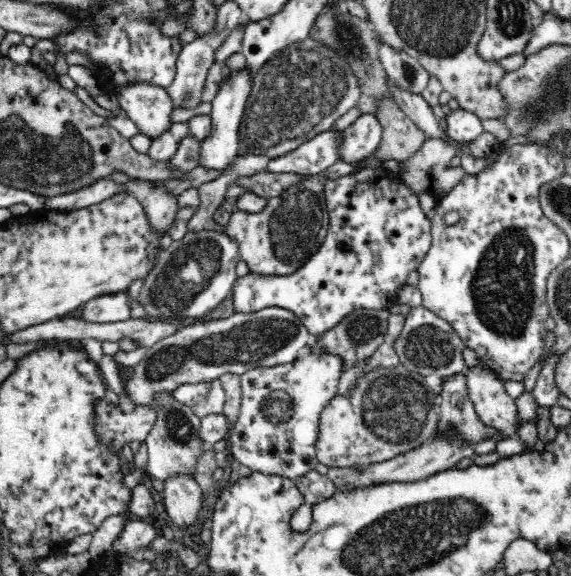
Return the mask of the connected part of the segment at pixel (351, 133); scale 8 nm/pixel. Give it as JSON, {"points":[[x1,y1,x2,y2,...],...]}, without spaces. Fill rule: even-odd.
{"points":[[360,114,360,117,340,132,341,145,338,160,344,163,358,163,372,156,379,147,382,125,373,114]]}

